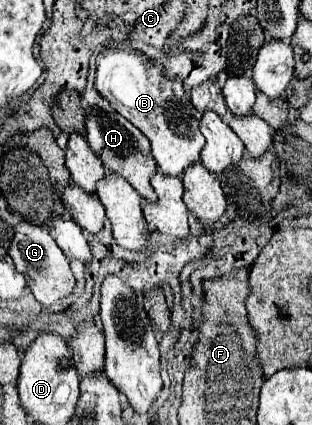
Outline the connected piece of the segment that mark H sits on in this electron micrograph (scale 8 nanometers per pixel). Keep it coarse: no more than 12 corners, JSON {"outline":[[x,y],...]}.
{"outline":[[90,109],[86,139],[108,173],[158,201],[148,139],[116,111]]}

